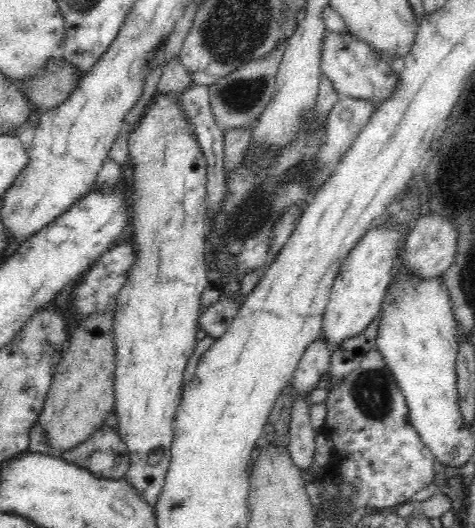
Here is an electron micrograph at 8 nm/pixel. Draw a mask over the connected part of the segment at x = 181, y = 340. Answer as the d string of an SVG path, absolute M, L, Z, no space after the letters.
M158 94L157 98L153 99L153 102L149 105L147 112L141 117L141 120L137 122L136 129L130 133L128 138L128 147L129 147L129 154L131 157L131 162L133 163L131 169L131 179L133 182L133 206L131 207L131 215L130 215L130 229L129 232L133 234L133 243L135 243L135 249L137 249L137 260L135 264L132 266L132 269L128 272L127 280L125 284L122 286L120 293L118 293L116 307L114 309L114 321L112 321L112 331L113 331L113 341L115 344L115 351L116 351L116 366L115 366L115 373L114 373L114 412L116 412L118 427L116 428L116 432L118 432L118 436L120 436L120 440L126 444L126 448L128 448L128 462L130 462L130 466L128 467L127 473L124 475L124 480L138 492L138 495L144 500L147 501L150 505L155 506L158 498L160 497L160 493L162 491L162 487L165 483L165 478L167 475L167 470L169 469L169 465L171 463L171 443L173 442L173 421L175 420L176 413L178 413L178 407L180 407L180 403L182 403L183 397L183 376L190 356L193 355L194 349L198 345L197 339L197 330L199 328L199 317L200 317L200 295L202 295L202 291L204 291L204 287L209 285L209 277L208 273L206 273L206 264L204 264L204 235L206 235L206 211L207 211L207 173L206 173L206 158L204 158L204 154L202 150L200 150L200 146L198 146L197 138L194 135L194 132L191 130L191 125L189 123L189 119L186 118L186 114L178 108L178 102L174 100L174 97L171 95L165 94Z

